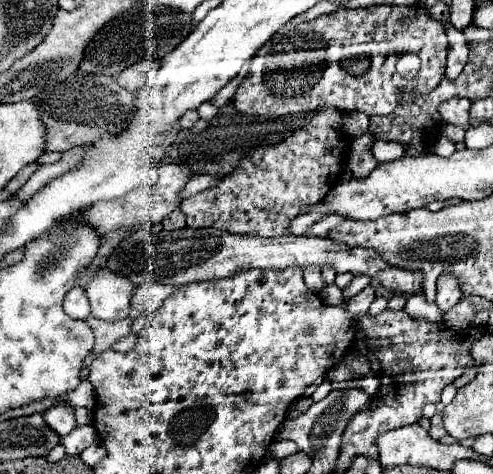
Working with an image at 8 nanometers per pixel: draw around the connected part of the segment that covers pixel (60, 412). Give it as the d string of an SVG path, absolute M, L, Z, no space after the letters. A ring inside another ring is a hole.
M52 406L50 410L46 410L44 420L60 438L68 436L76 428L76 420L74 420L72 410L68 410L64 406Z

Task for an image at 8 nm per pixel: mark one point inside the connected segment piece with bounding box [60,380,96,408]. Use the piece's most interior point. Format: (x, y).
(84, 396)

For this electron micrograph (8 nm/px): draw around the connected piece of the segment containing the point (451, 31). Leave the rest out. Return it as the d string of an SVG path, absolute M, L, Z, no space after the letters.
M454 26L446 28L446 36L450 38L446 62L446 76L448 78L456 78L462 72L462 68L464 68L468 59L468 41L464 38L464 34L460 30L456 30Z

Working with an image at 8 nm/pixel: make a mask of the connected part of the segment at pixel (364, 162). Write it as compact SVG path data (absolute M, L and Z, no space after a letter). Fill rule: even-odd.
M364 134L364 136L360 136L360 138L356 138L352 142L352 154L348 158L348 166L350 166L352 174L354 174L354 178L358 178L358 180L366 178L368 172L372 172L378 166L376 158L370 154L372 142L374 140L368 134Z

